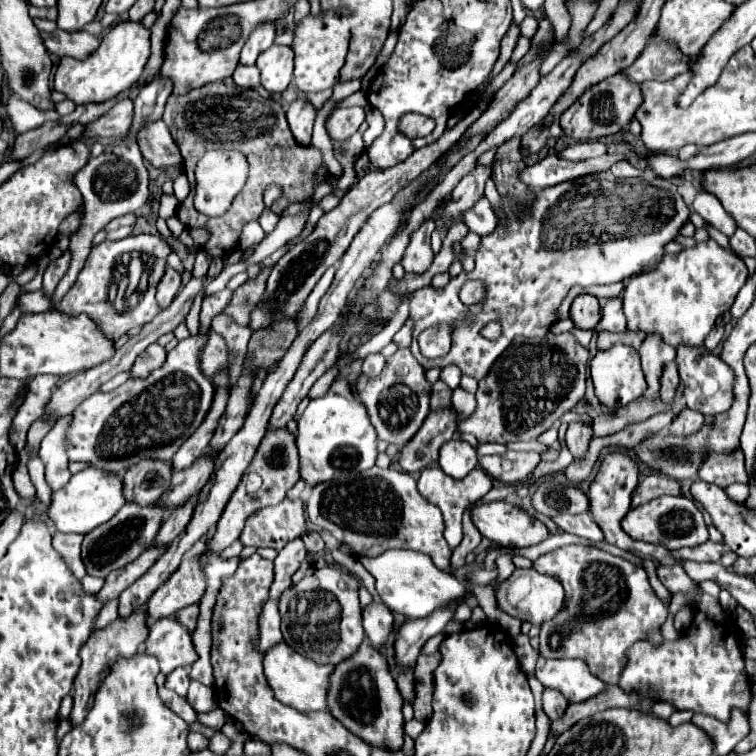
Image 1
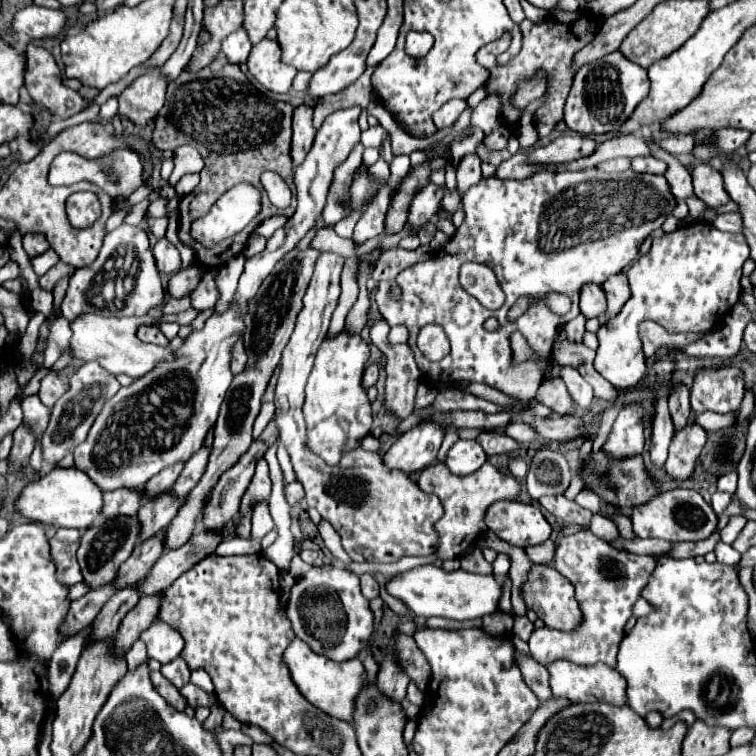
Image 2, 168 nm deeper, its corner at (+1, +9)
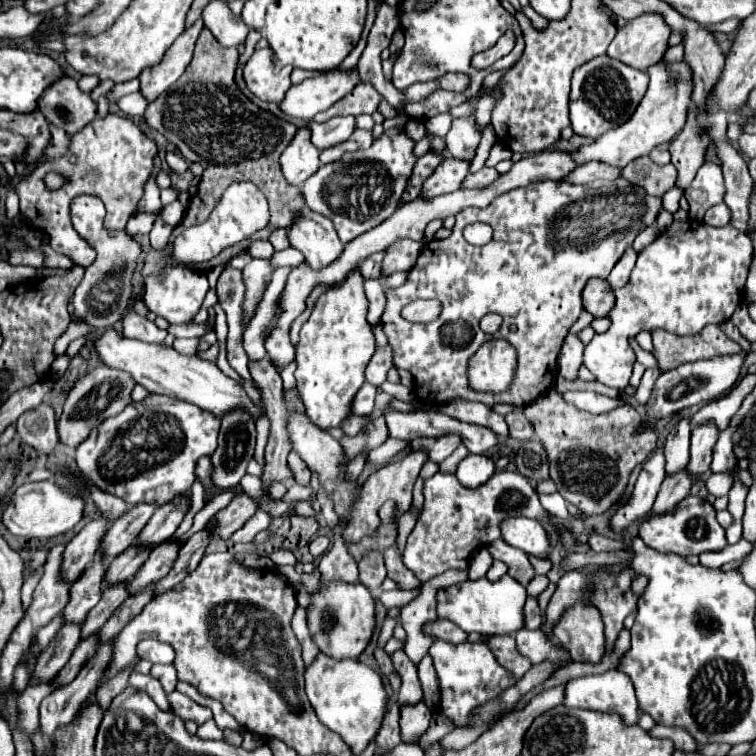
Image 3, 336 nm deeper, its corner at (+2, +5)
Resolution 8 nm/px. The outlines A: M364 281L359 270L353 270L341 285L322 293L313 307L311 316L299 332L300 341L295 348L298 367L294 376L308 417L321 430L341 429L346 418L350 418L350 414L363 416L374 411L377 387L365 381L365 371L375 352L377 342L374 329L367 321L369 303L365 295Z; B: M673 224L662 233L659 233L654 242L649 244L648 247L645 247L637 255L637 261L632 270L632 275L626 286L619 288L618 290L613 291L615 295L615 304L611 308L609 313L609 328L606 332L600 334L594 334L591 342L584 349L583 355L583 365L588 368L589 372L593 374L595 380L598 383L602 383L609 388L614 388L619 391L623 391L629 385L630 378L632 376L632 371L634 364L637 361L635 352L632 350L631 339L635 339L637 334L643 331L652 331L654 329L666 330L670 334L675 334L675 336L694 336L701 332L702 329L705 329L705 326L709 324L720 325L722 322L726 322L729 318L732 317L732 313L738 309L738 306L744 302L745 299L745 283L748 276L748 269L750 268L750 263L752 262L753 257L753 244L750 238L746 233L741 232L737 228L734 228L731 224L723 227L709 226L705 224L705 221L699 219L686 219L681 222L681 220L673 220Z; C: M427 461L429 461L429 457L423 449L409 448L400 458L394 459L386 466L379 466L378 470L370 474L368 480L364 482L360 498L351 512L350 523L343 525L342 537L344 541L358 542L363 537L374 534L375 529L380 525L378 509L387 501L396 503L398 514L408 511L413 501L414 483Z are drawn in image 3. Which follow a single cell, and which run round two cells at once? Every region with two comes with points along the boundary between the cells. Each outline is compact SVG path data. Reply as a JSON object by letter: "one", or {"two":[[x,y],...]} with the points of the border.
{"A":{"two":[[364,380],[351,401],[351,413]]},"B":"one","C":"one"}

